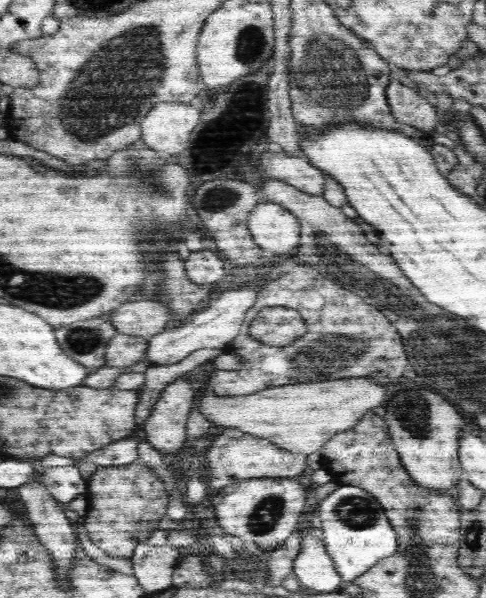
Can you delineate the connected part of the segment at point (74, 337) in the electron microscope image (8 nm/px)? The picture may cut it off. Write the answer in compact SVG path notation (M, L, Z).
M92 318L55 328L54 335L68 357L94 371L107 365L107 345L118 335L118 330L110 320Z

